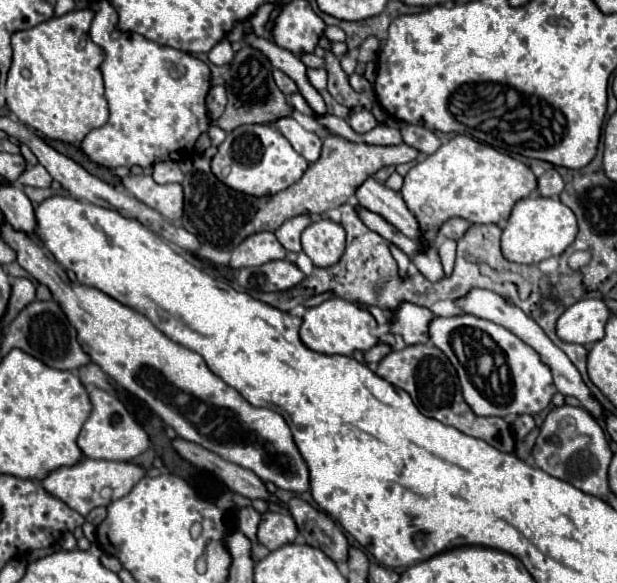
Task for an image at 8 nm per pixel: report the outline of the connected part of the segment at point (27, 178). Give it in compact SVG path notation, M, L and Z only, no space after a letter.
M41 164L27 168L27 172L23 172L23 176L19 176L19 184L23 184L23 186L49 188L51 182L53 182L53 178L49 176L49 172Z

